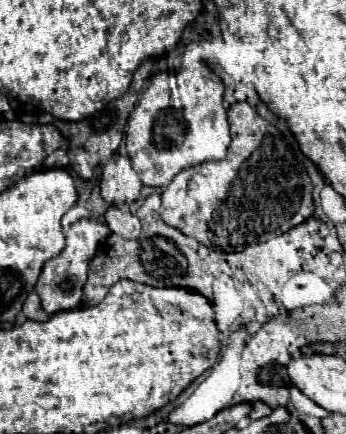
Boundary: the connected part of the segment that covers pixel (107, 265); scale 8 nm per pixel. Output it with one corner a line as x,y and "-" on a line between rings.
149,194
143,200
143,204
137,208
137,216
143,226
137,240
119,240
117,236
105,238
105,242
103,242
105,246
99,248
99,252
89,262
89,278
81,288
87,304
89,304
89,300
91,302
103,300
107,290
117,280
123,280
123,278
135,280
141,284
151,284
151,286
177,286
183,290
199,292
199,294
207,296
209,300
213,298
213,292
211,292
213,278
207,276
207,272
203,270
201,258
199,258
197,250
193,248
195,240
181,234
179,230
167,226
159,218
159,208
161,208
161,198
157,194

